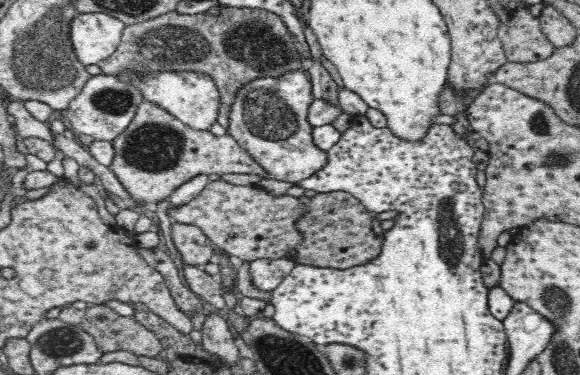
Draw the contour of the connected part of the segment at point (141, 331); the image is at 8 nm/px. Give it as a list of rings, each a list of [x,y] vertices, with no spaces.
[[[96,304],[85,309],[84,317],[79,324],[82,330],[92,334],[98,349],[103,353],[113,351],[129,351],[134,355],[155,358],[162,350],[163,345],[153,331],[146,329],[141,323],[138,323],[132,316],[121,316],[114,312],[113,308]]]

